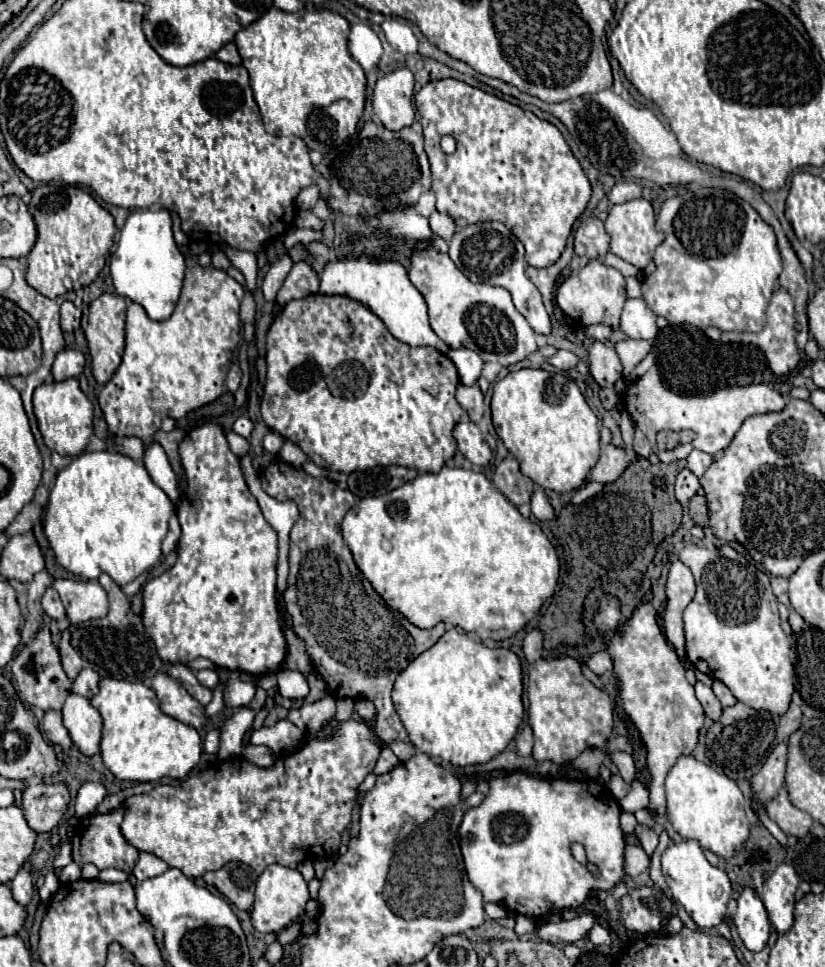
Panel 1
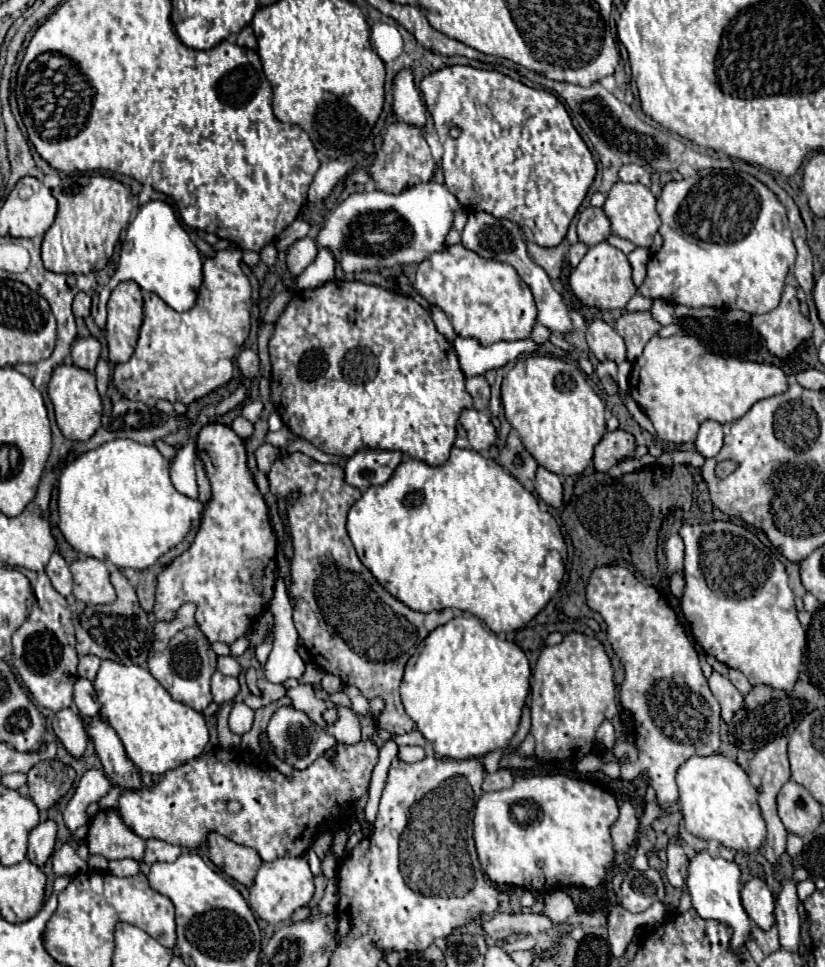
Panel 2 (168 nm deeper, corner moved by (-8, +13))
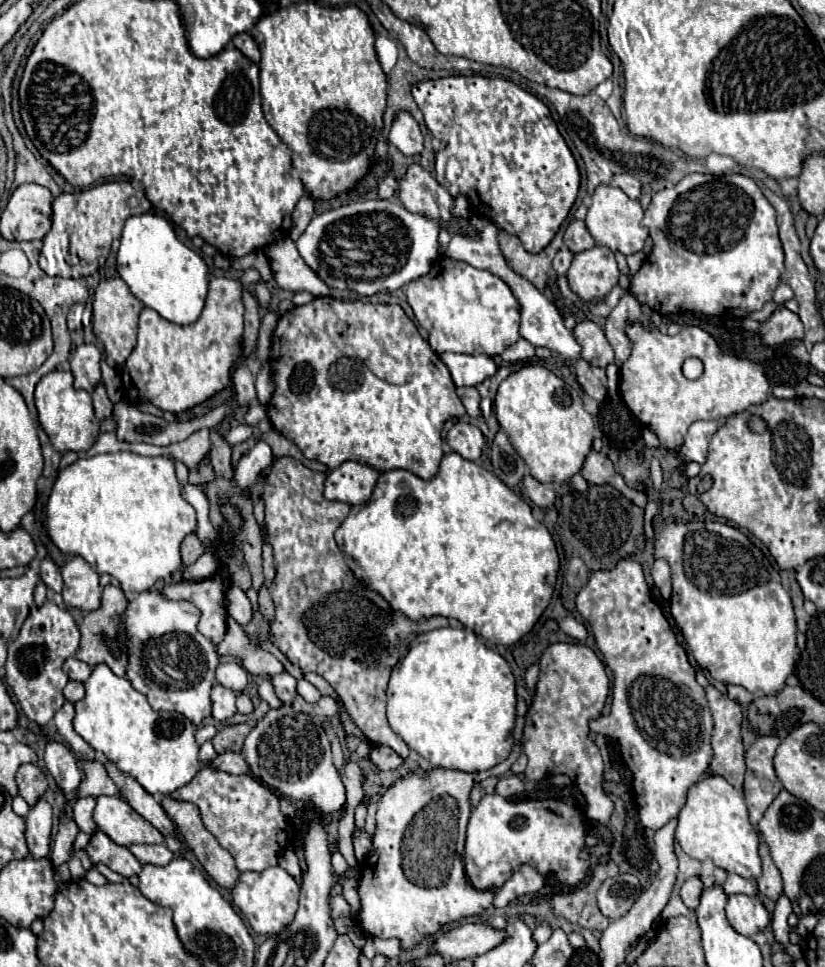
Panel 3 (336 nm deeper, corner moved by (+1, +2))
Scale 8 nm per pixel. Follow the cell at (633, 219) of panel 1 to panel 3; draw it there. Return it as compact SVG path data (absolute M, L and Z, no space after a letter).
M601 185L593 193L593 203L587 211L585 223L589 233L595 237L599 245L609 247L611 251L621 251L623 255L633 255L643 249L645 239L649 237L649 231L645 225L641 225L643 219L643 209L637 199L629 199L621 189L611 187L611 185Z

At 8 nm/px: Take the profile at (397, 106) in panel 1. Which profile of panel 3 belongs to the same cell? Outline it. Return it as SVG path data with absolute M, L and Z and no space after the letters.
M399 111L391 131L389 131L389 143L393 143L401 153L415 155L423 149L423 135L419 129L419 123L413 119L409 111Z

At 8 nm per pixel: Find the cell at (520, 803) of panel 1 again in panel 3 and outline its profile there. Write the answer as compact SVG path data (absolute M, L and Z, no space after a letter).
M485 795L481 803L473 809L467 825L467 841L465 841L465 873L475 889L499 889L515 871L523 865L531 865L539 875L551 875L555 881L577 887L589 871L591 859L581 859L581 851L585 845L587 827L585 815L575 805L573 797L559 799L525 799L525 801L509 801L499 795Z

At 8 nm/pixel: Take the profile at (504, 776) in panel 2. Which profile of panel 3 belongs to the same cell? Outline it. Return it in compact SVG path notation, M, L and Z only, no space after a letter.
M511 775L511 777L503 777L499 779L497 787L495 787L495 793L501 795L501 797L511 797L515 793L521 793L523 791L523 781L517 777L517 775Z

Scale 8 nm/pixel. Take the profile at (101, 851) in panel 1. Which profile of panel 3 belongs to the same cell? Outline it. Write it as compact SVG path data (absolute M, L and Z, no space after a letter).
M101 831L93 833L93 837L87 845L87 853L89 853L89 859L93 865L103 863L123 877L131 877L131 875L137 875L141 871L141 863L135 859L135 855L127 847L113 843Z

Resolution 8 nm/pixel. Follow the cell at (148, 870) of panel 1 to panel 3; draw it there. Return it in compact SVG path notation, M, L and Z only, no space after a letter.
M131 845L129 851L137 857L141 865L157 865L165 867L175 857L167 845Z

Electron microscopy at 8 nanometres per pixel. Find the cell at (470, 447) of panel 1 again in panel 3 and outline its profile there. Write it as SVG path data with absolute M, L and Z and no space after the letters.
M457 421L453 425L453 429L447 433L447 443L463 459L477 461L481 457L485 439L483 439L483 433L475 425L465 423L465 421Z

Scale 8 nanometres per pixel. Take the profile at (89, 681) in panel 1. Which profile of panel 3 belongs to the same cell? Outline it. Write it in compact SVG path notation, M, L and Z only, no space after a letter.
M71 657L71 659L67 659L67 663L63 663L63 671L65 671L65 675L67 675L71 681L81 681L81 683L85 683L85 681L89 679L89 675L91 675L93 669L91 669L87 663Z

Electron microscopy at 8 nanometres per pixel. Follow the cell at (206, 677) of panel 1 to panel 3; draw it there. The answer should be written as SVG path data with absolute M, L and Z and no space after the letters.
M235 661L219 663L217 671L215 671L215 677L223 687L227 687L235 693L241 693L247 687L247 671Z

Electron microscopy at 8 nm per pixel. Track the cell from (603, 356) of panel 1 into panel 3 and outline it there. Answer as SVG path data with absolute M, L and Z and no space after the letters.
M593 321L577 323L573 329L573 335L575 335L577 343L581 345L581 357L589 365L607 367L613 363L611 345L607 343L607 337L599 325L595 325Z

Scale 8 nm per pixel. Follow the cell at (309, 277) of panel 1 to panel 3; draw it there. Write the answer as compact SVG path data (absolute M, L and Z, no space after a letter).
M291 237L279 239L265 249L265 255L271 263L275 281L285 291L309 291L315 297L329 295L329 287L307 267L303 257L299 255L295 241Z

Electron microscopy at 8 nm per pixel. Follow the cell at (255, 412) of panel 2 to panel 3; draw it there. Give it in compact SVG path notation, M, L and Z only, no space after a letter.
M255 401L255 403L249 405L249 411L245 415L245 423L247 425L257 425L261 419L267 419L267 411L259 401Z

